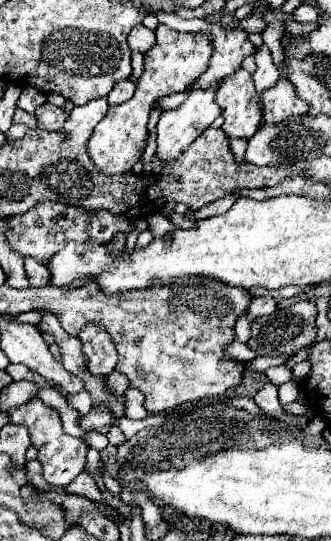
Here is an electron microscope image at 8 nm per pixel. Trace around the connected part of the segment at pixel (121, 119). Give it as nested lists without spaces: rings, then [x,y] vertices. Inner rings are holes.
[[[158,26],[156,30],[156,46],[144,54],[144,74],[136,82],[136,94],[124,102],[112,106],[104,120],[98,122],[90,142],[88,152],[96,166],[104,174],[124,174],[134,168],[134,164],[142,158],[146,136],[148,136],[148,114],[160,96],[170,96],[176,92],[184,92],[190,88],[200,74],[206,72],[212,56],[212,36],[204,32],[176,32],[168,26]],[[132,146],[132,148],[118,148]]]

